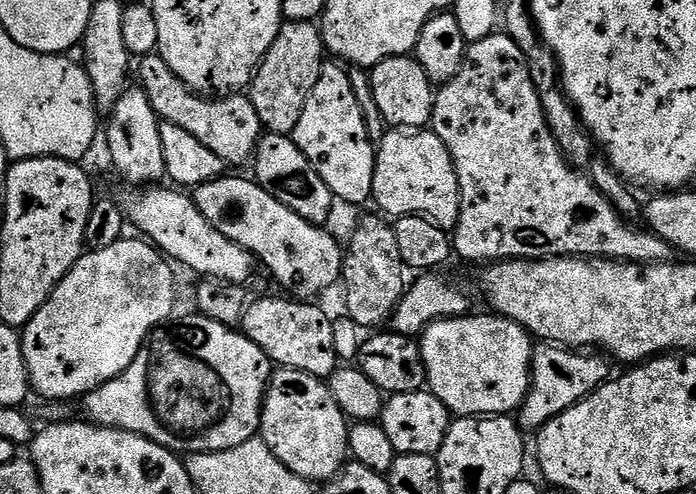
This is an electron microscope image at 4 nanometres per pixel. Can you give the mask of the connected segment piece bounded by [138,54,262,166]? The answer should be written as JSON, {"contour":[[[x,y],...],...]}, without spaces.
{"contour":[[[158,55],[139,57],[140,80],[150,106],[161,121],[174,126],[182,126],[186,134],[194,134],[210,154],[218,154],[225,166],[232,164],[247,165],[256,151],[256,143],[262,135],[262,125],[254,110],[252,101],[244,94],[233,94],[223,98],[209,98],[201,93],[193,92],[184,85],[166,66],[166,62]]]}

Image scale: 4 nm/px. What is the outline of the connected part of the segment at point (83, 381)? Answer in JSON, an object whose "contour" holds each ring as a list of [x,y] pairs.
{"contour":[[[122,238],[118,242],[114,242],[114,246],[85,251],[84,255],[80,257],[80,261],[64,275],[60,285],[52,291],[48,301],[32,315],[30,322],[24,325],[22,335],[24,337],[24,358],[28,367],[28,382],[31,391],[35,395],[37,392],[38,395],[44,396],[40,398],[45,401],[72,402],[75,396],[83,398],[98,386],[102,386],[114,377],[122,375],[130,366],[130,362],[134,362],[134,358],[140,353],[145,340],[152,331],[161,327],[173,315],[173,313],[171,314],[172,307],[176,304],[176,280],[172,277],[173,265],[151,243],[140,238],[135,238],[136,240],[128,239]]]}

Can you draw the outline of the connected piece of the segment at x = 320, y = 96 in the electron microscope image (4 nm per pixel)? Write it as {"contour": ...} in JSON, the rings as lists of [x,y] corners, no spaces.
{"contour":[[[325,63],[318,82],[314,82],[314,90],[310,90],[310,98],[306,98],[302,118],[298,118],[298,126],[291,137],[298,150],[306,154],[310,166],[318,170],[318,178],[330,186],[333,197],[357,206],[372,200],[376,148],[368,136],[348,73],[339,63]]]}

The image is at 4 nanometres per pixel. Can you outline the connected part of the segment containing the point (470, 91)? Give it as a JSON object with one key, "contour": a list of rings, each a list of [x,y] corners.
{"contour":[[[490,34],[465,47],[462,66],[458,70],[458,74],[454,74],[454,78],[450,78],[445,84],[441,84],[435,89],[432,102],[430,128],[431,131],[438,134],[438,138],[442,138],[446,150],[450,150],[450,158],[454,170],[458,174],[458,186],[460,187],[460,221],[456,223],[450,236],[455,255],[457,257],[460,255],[464,260],[473,260],[476,264],[481,263],[480,265],[485,262],[499,262],[501,260],[551,260],[558,256],[618,260],[629,264],[663,264],[671,261],[674,249],[666,241],[658,238],[651,230],[639,232],[638,229],[631,228],[632,224],[612,208],[611,202],[595,188],[589,177],[583,171],[572,168],[564,160],[559,146],[555,142],[554,134],[551,133],[550,126],[547,125],[546,118],[543,116],[538,90],[535,88],[534,82],[531,81],[530,70],[527,69],[527,58],[508,35],[496,35]]]}

